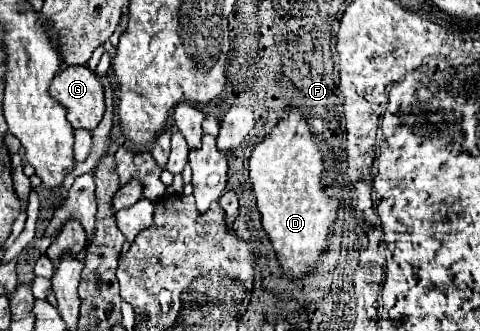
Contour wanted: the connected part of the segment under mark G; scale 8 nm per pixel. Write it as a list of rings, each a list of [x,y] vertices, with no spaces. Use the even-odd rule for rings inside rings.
[[[86,66],[64,68],[50,84],[48,94],[68,110],[74,128],[94,130],[104,114],[104,88],[96,74]]]

